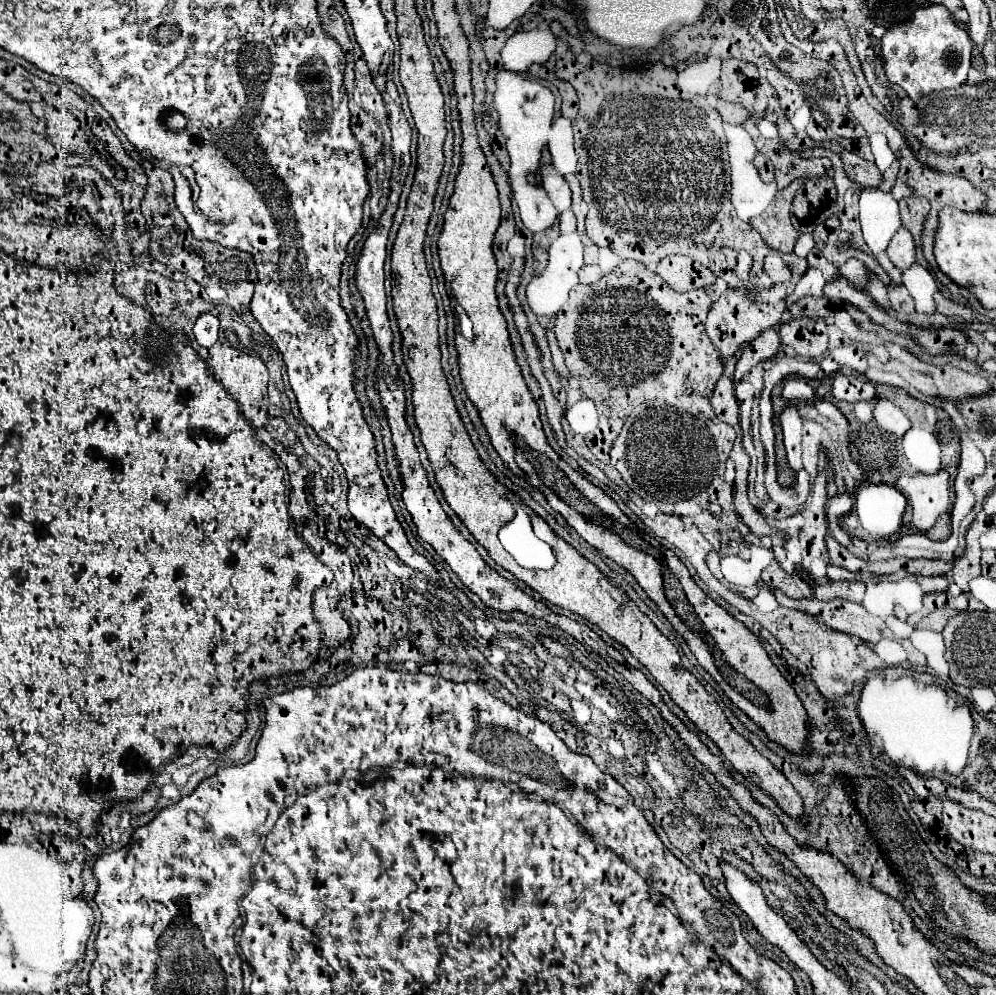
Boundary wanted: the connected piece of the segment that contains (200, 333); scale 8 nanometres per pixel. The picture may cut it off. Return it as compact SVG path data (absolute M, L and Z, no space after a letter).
M210 312L200 314L194 324L194 338L204 348L210 348L212 344L216 344L218 342L218 318Z

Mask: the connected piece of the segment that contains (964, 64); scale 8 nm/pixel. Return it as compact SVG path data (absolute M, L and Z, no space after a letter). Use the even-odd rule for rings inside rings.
M940 4L916 10L912 20L890 28L882 38L886 76L892 84L898 84L914 102L918 102L928 92L962 86L970 70L970 52L972 42L964 26L958 24Z

